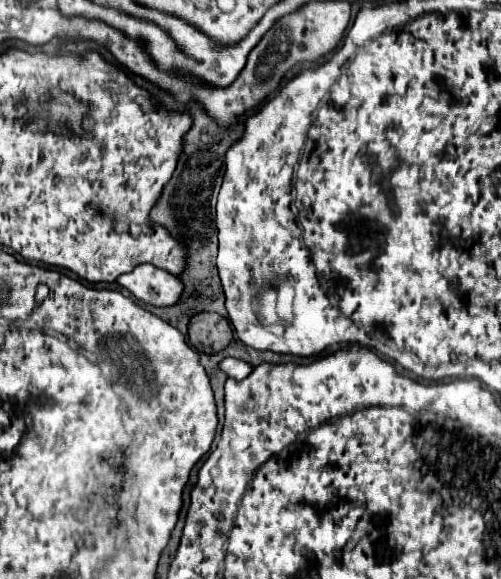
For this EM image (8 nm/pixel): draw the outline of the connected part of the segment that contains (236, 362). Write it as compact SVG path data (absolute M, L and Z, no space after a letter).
M225 358L225 360L221 362L221 370L223 370L227 376L231 376L231 378L241 380L241 378L245 378L247 374L251 374L253 366L251 366L249 362L239 360L239 358Z

